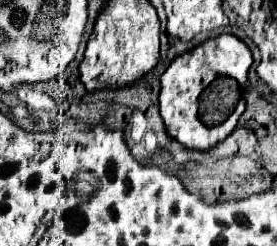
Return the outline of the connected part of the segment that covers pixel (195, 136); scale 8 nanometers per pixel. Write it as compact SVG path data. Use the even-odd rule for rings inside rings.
M219 36L215 40L207 40L195 50L177 56L161 76L161 94L159 94L161 116L169 136L179 140L185 148L193 150L207 150L217 142L225 140L237 126L239 116L245 112L245 92L241 84L247 84L251 64L253 64L251 50L239 38L231 36L229 38Z

